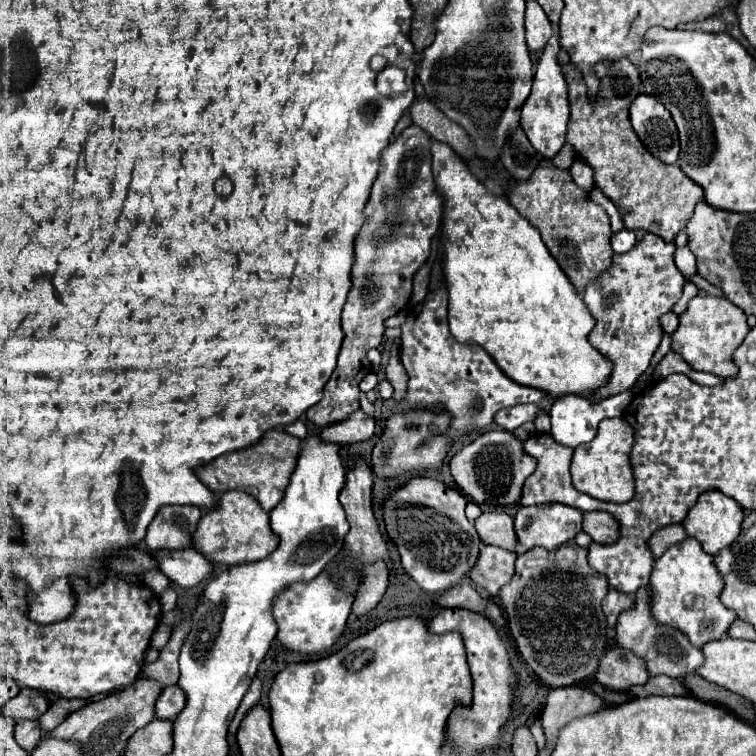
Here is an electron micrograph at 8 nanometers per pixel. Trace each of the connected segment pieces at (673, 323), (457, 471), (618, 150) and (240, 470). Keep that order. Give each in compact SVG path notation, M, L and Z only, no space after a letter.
M666 312L666 314L660 318L660 326L662 326L662 330L664 330L666 334L674 332L674 330L678 328L678 316L676 316L674 312Z
M490 430L464 446L450 460L450 470L458 488L476 504L514 504L520 494L524 480L536 470L536 460L524 452L522 442L506 430Z
M626 56L602 64L598 62L594 72L606 82L600 86L596 98L588 96L580 70L566 64L562 72L570 86L570 122L566 142L572 144L576 156L594 170L594 184L616 204L628 230L646 230L662 236L666 242L674 242L676 234L684 230L692 218L694 206L702 198L702 188L692 182L680 166L668 166L656 160L636 136L628 118L628 108L642 88L638 68Z
M278 430L278 432L266 434L252 448L222 454L220 458L212 460L208 466L198 468L196 474L216 494L238 488L238 490L254 496L260 502L260 506L266 512L270 512L282 500L282 496L286 492L286 486L288 486L290 476L294 472L294 466L298 462L298 454L300 454L300 440L296 436L284 432L284 430Z

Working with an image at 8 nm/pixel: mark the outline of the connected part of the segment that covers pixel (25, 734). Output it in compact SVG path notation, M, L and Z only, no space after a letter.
M22 720L20 724L16 724L16 742L26 750L32 752L38 742L42 738L42 730L38 728L38 722L32 720Z

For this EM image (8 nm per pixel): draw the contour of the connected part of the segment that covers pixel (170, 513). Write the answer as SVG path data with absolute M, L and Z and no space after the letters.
M164 506L148 526L148 550L184 550L192 546L192 536L200 522L196 506Z

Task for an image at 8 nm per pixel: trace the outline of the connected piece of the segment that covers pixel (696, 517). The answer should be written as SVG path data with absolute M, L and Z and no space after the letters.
M708 490L698 496L698 502L692 506L682 526L686 528L688 536L696 538L708 554L716 556L722 548L728 548L740 536L742 520L744 520L744 510L734 498L728 498L720 490Z

